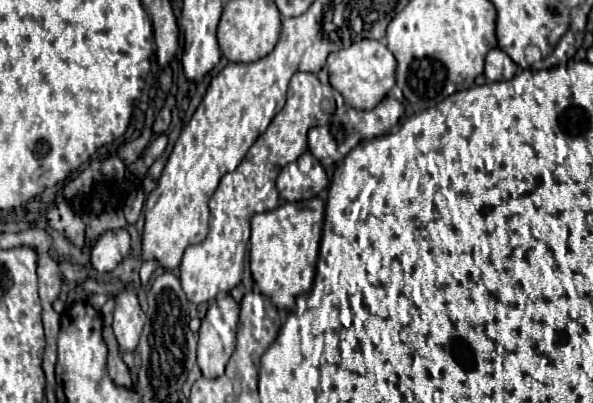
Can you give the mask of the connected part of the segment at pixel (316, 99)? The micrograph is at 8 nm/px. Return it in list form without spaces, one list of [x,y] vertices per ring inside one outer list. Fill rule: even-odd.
[[[295,73],[295,75],[291,77],[291,81],[289,81],[289,87],[287,87],[287,101],[285,101],[285,107],[283,107],[283,109],[281,109],[281,111],[273,117],[273,121],[269,123],[269,127],[265,129],[265,133],[263,133],[263,135],[259,135],[259,139],[253,143],[253,147],[249,149],[249,153],[245,155],[245,159],[239,163],[239,167],[237,167],[235,171],[227,173],[227,175],[224,175],[223,179],[221,179],[221,183],[219,183],[217,191],[213,193],[211,201],[209,201],[209,209],[211,209],[211,219],[209,219],[209,235],[207,235],[207,239],[205,239],[203,243],[199,243],[199,245],[189,245],[189,247],[185,249],[185,255],[183,255],[183,261],[181,261],[181,267],[179,267],[179,271],[181,271],[181,285],[183,285],[183,291],[185,291],[185,295],[187,295],[187,299],[189,299],[191,303],[205,303],[205,301],[211,301],[211,299],[215,299],[215,295],[217,295],[217,293],[227,293],[227,291],[231,291],[233,287],[237,287],[237,285],[241,283],[243,263],[245,263],[245,251],[247,251],[247,245],[249,245],[249,221],[251,221],[251,217],[253,217],[255,213],[261,213],[261,211],[265,213],[265,207],[267,207],[267,211],[273,211],[273,209],[279,205],[279,193],[277,193],[277,187],[275,187],[275,179],[277,179],[279,171],[281,171],[287,163],[291,163],[293,159],[297,159],[299,155],[303,155],[303,153],[305,153],[305,149],[307,149],[307,131],[309,131],[311,127],[325,125],[329,122],[330,116],[334,112],[336,105],[334,90],[333,97],[328,93],[330,92],[326,92],[326,87],[322,85],[315,74]]]

